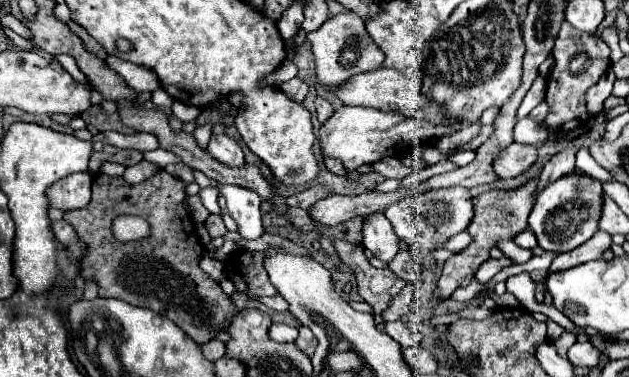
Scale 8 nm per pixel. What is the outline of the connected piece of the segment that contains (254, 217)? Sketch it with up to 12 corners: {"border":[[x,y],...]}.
{"border":[[220,185],[226,211],[244,239],[258,239],[262,229],[260,195]]}

